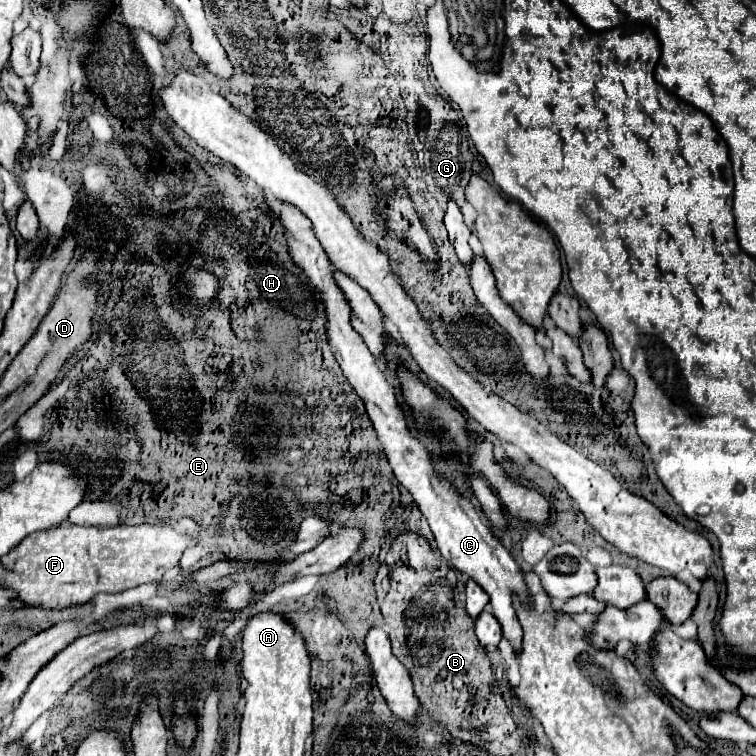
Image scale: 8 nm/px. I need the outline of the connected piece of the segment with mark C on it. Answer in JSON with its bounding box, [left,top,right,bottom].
[268,199,526,651]

